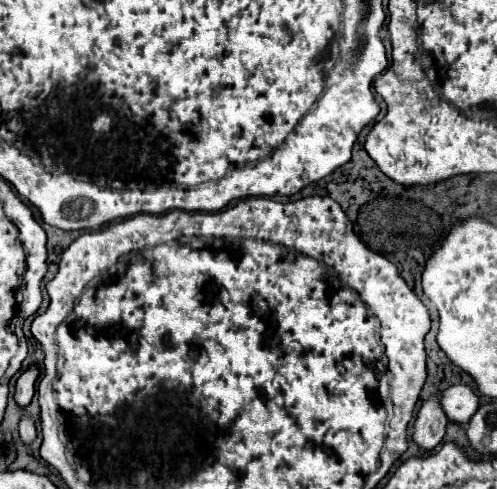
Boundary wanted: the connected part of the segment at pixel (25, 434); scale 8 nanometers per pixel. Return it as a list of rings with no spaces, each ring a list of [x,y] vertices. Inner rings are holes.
[[[22,415],[20,425],[18,425],[18,431],[20,431],[20,437],[22,437],[24,443],[32,443],[36,439],[36,425],[34,425],[32,417]]]

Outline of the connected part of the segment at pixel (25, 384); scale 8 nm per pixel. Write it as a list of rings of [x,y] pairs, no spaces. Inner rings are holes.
[[[30,365],[30,367],[18,377],[14,399],[16,399],[16,403],[18,403],[20,407],[26,407],[26,405],[32,401],[32,395],[34,395],[34,383],[36,383],[38,375],[40,375],[40,369],[38,369],[36,365]]]

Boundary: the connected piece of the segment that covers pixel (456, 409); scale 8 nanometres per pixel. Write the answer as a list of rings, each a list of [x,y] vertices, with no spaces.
[[[452,385],[444,391],[442,407],[450,421],[466,425],[480,407],[480,397],[468,385]]]

